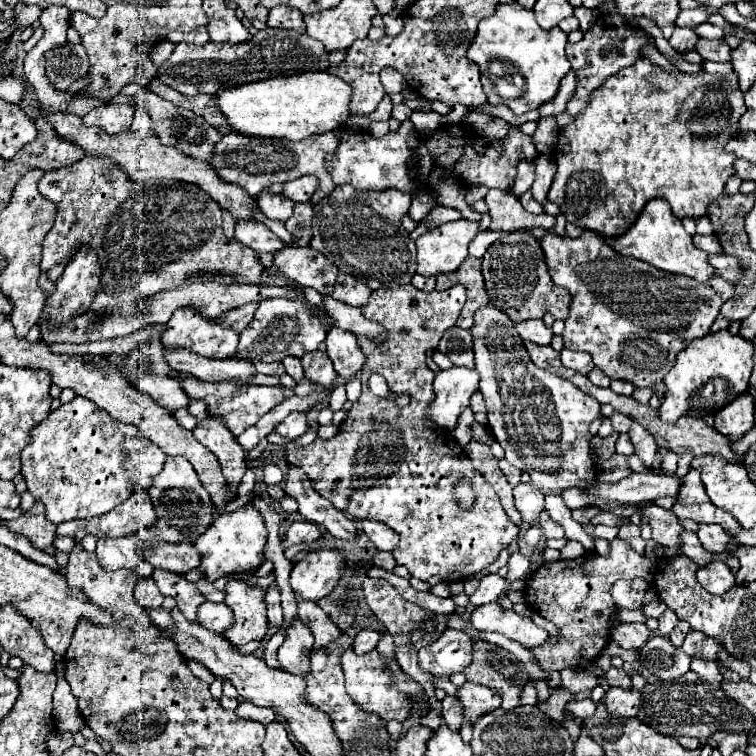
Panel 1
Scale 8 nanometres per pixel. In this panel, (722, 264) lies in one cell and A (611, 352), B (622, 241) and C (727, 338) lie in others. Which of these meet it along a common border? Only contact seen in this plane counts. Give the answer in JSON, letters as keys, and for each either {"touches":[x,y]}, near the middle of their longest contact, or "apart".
{"A":{"touches":[724,279]},"B":{"touches":[711,265]},"C":"apart"}

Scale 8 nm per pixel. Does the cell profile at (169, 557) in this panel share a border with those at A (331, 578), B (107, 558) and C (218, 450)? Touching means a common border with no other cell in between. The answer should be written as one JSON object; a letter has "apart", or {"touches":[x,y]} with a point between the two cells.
{"A":"apart","B":{"touches":[140,552]},"C":"apart"}

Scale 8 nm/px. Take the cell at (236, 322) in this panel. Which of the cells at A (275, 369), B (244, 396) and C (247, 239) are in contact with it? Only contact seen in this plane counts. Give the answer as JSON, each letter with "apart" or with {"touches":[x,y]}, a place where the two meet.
{"A":"apart","B":"apart","C":"apart"}

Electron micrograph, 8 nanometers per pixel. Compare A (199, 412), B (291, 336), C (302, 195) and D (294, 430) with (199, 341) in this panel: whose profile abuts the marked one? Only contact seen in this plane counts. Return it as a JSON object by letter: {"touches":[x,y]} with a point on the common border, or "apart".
{"A":"apart","B":{"touches":[237,344]},"C":"apart","D":"apart"}

